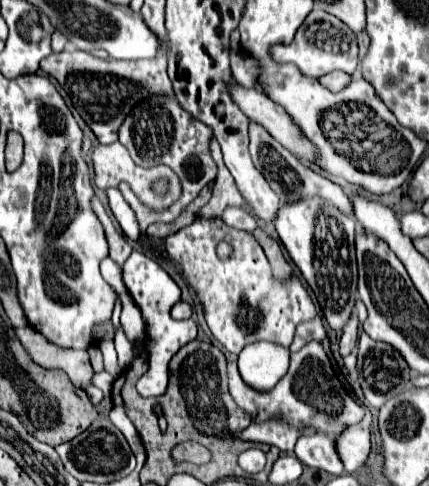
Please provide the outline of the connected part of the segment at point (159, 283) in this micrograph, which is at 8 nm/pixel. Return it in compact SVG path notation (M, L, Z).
M134 253L126 267L126 289L138 309L142 311L142 319L146 323L146 337L144 337L144 351L148 353L148 371L138 381L138 393L142 397L160 397L168 385L168 363L176 355L180 347L196 339L198 325L188 321L176 321L170 317L170 309L180 299L180 287L176 281L152 259L142 253Z

